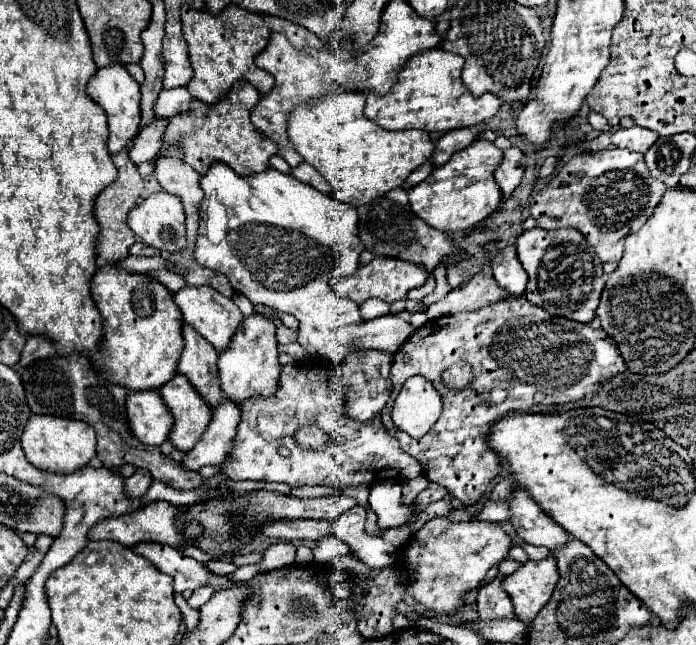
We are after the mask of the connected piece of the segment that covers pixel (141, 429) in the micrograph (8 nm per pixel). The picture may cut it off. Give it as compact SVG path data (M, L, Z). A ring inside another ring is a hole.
M130 391L126 399L126 411L128 421L136 437L140 437L146 445L162 445L168 439L168 433L172 431L172 413L168 413L168 407L164 401L160 401L158 391Z

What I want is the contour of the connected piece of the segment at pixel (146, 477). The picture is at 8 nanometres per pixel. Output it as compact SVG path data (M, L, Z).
M138 467L134 471L134 475L126 479L126 493L130 497L142 497L148 491L148 487L150 487L150 479L152 479L152 475L146 469Z

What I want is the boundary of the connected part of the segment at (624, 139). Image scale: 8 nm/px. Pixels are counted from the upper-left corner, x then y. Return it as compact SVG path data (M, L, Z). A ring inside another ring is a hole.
M638 125L632 127L620 127L614 135L612 135L612 143L616 147L624 147L624 149L632 149L638 153L646 153L654 143L656 143L658 135L652 133L650 129L642 129Z

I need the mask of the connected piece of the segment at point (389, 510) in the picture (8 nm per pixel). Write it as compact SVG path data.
M390 479L384 481L376 481L370 487L370 507L374 509L374 513L378 515L378 525L382 529L390 529L390 527L398 527L402 523L414 521L418 515L418 509L404 507L400 501L400 493L402 487L400 483L394 483Z

